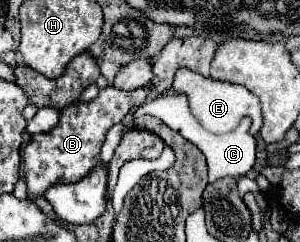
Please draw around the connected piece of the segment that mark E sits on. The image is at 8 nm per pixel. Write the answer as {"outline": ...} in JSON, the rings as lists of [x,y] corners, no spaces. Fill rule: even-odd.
{"outline":[[[178,70],[176,78],[174,78],[174,92],[188,96],[192,114],[210,132],[224,133],[233,131],[244,116],[248,116],[252,120],[252,124],[256,126],[256,134],[258,134],[260,126],[262,126],[260,102],[244,86],[236,86],[236,84],[230,84],[230,82],[218,82],[218,80],[212,80],[212,78],[204,78],[200,74],[192,72],[192,70]]]}

